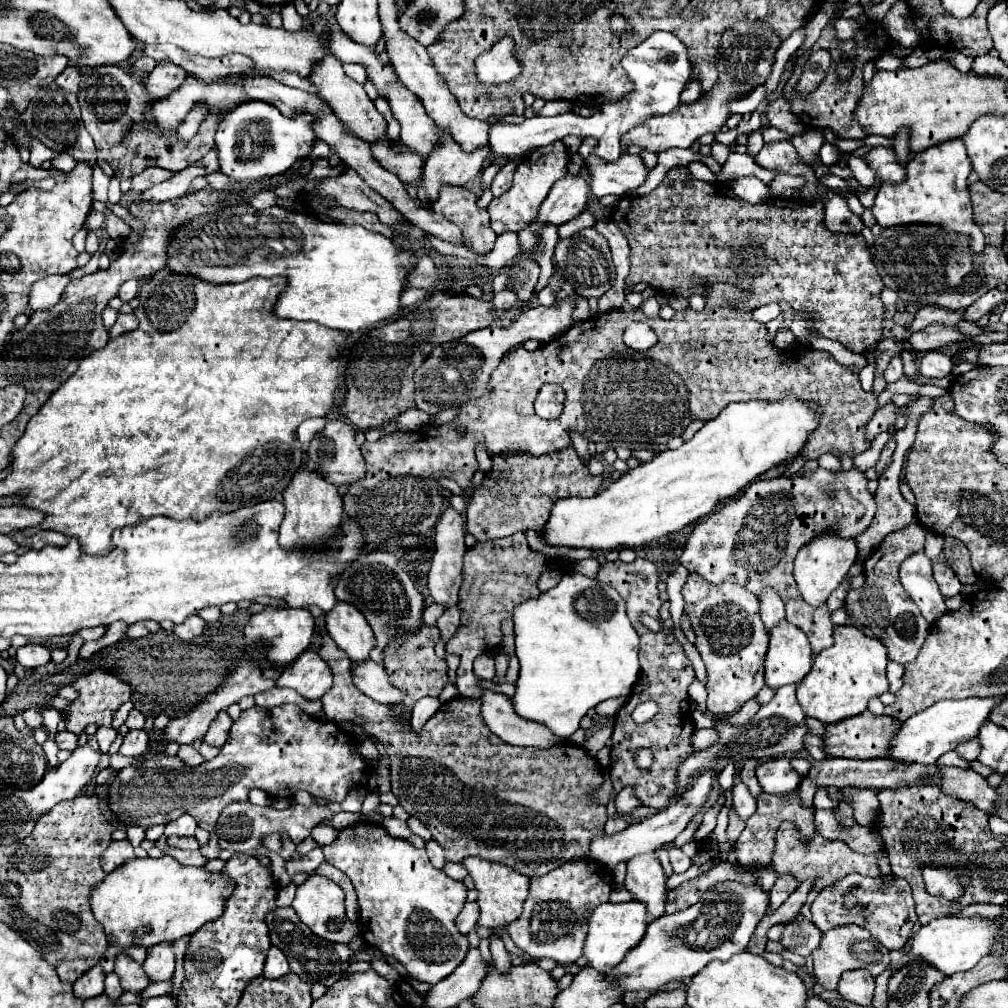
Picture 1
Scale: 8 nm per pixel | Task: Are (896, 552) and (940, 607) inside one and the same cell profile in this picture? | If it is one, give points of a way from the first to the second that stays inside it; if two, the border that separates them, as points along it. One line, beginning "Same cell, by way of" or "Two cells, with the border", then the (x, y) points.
Two cells, with the border (924, 551), (910, 554), (902, 562), (899, 569), (899, 577), (902, 586), (910, 595), (910, 598), (918, 605), (922, 616), (931, 623)

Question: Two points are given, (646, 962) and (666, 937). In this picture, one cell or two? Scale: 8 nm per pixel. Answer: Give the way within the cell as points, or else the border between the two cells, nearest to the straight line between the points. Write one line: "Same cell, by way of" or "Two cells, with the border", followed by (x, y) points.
Same cell, by way of (656, 950)

